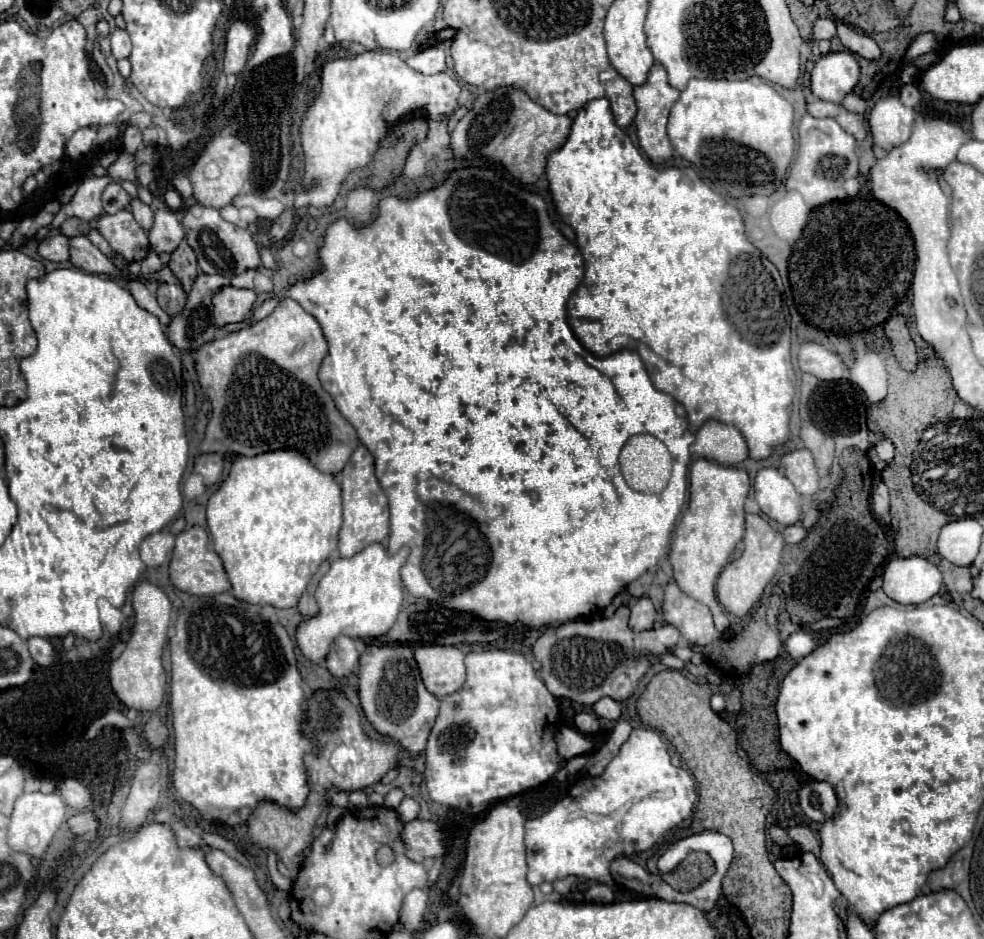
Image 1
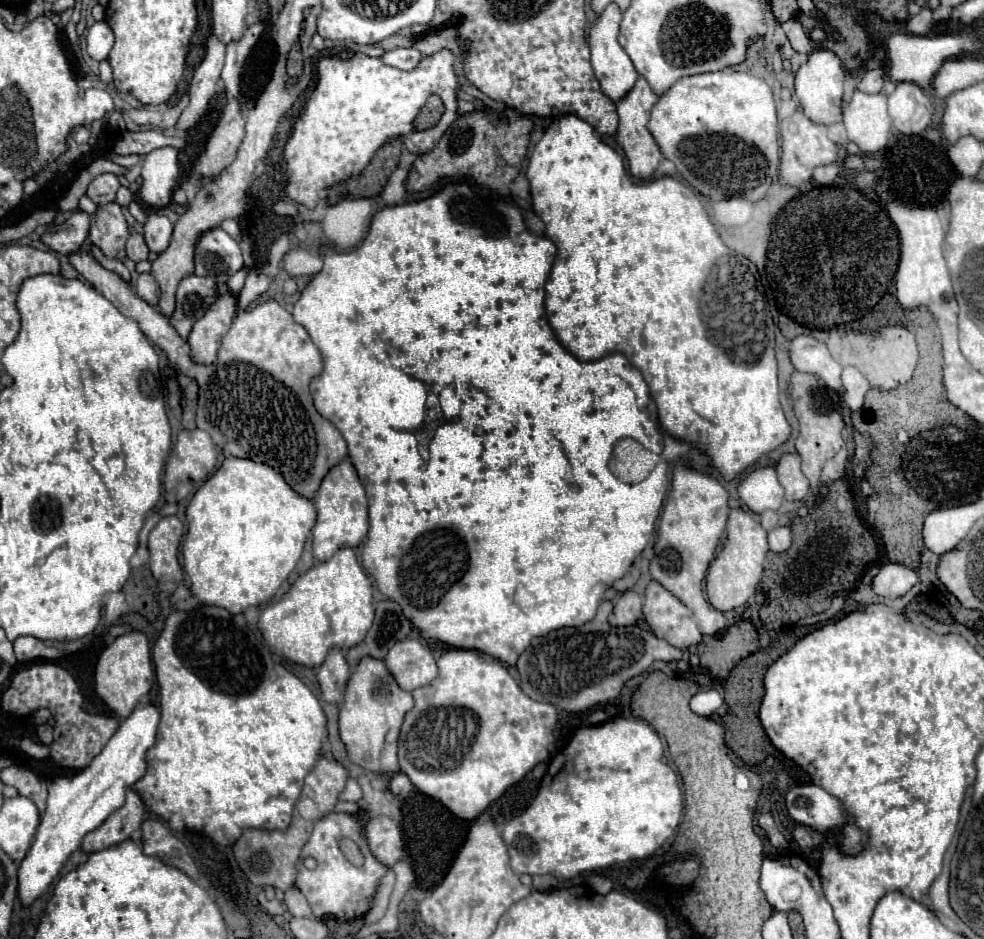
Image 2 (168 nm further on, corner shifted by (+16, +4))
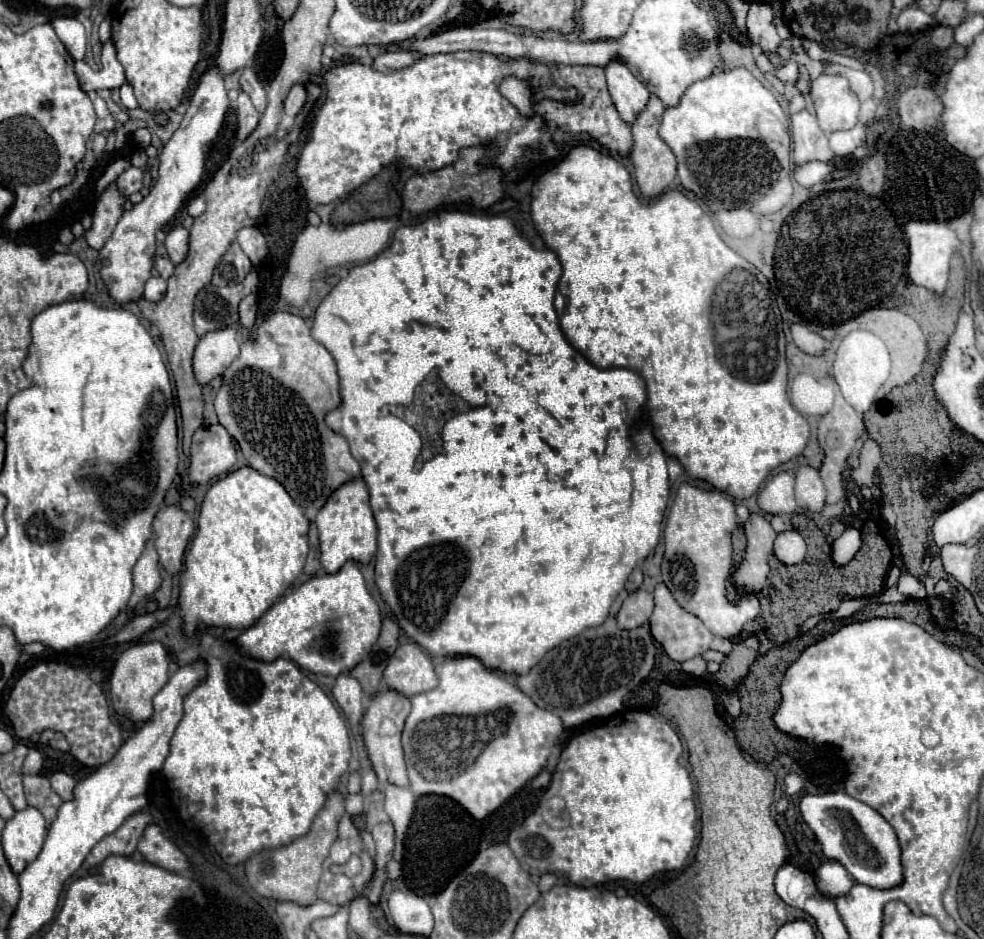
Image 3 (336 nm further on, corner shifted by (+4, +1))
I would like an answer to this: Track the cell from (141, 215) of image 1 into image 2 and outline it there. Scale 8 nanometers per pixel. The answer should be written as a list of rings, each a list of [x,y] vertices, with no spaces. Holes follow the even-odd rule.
[[[130,226],[130,238],[128,238],[128,244],[126,244],[126,252],[128,252],[128,258],[134,260],[134,262],[146,260],[148,252],[150,252],[142,234],[138,234],[132,226]]]

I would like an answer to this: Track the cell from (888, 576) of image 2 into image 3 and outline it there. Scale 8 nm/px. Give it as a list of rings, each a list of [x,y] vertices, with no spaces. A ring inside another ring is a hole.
[[[910,573],[900,575],[900,581],[898,581],[898,591],[900,591],[902,595],[906,595],[906,597],[914,597],[920,589],[922,589],[922,583],[920,583],[916,577],[912,577]]]

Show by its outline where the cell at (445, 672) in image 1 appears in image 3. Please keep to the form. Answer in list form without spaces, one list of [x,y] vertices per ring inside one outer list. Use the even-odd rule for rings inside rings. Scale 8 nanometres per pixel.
[[[412,641],[402,643],[396,649],[382,673],[382,679],[388,689],[394,689],[408,699],[418,693],[426,693],[438,685],[430,655]]]

